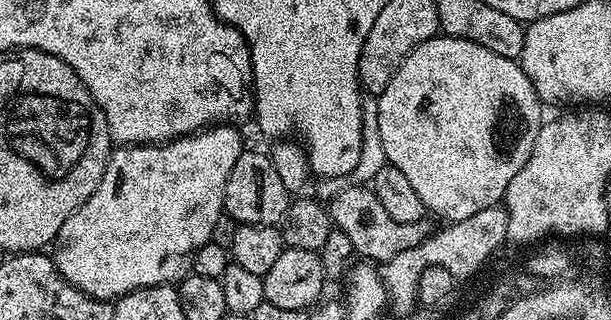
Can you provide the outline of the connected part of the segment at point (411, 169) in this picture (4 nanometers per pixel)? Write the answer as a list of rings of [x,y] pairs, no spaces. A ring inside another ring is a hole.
[[[443,35],[423,41],[404,60],[386,91],[379,94],[376,106],[387,164],[406,175],[429,214],[437,213],[448,223],[470,219],[470,215],[503,202],[510,179],[518,175],[532,154],[542,124],[542,102],[516,61],[494,55],[478,43]]]

